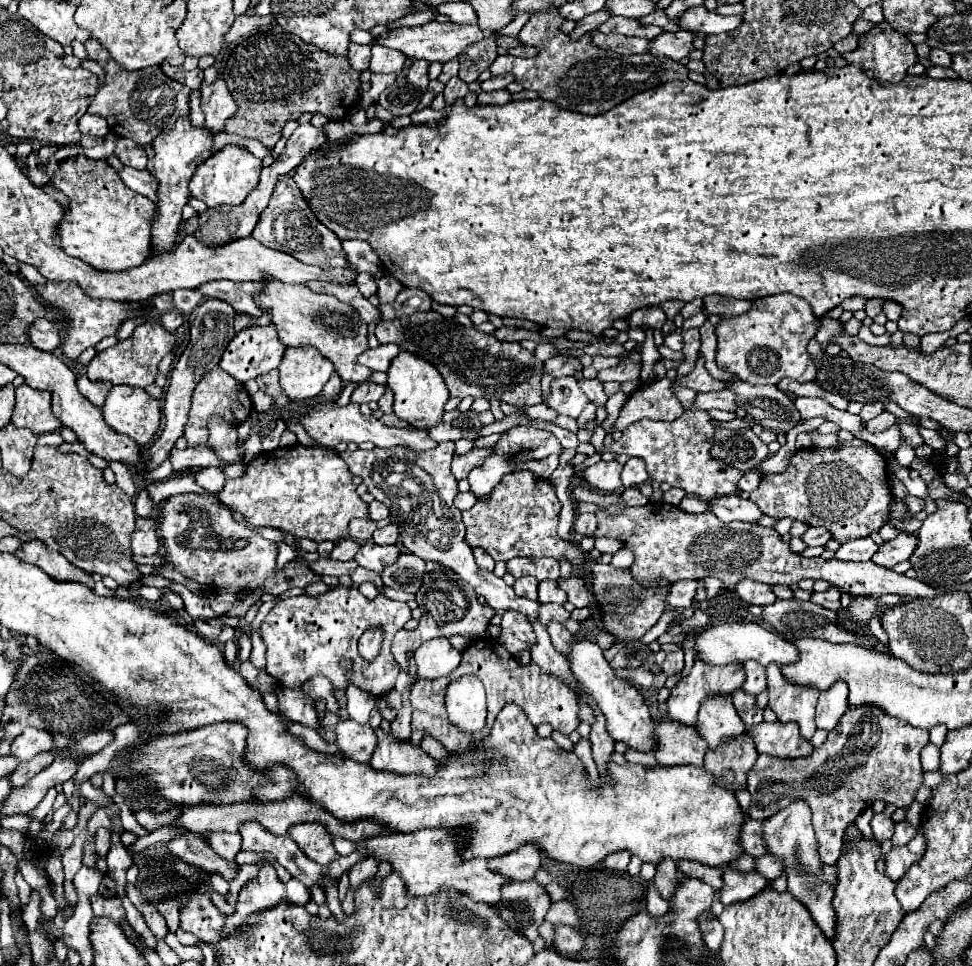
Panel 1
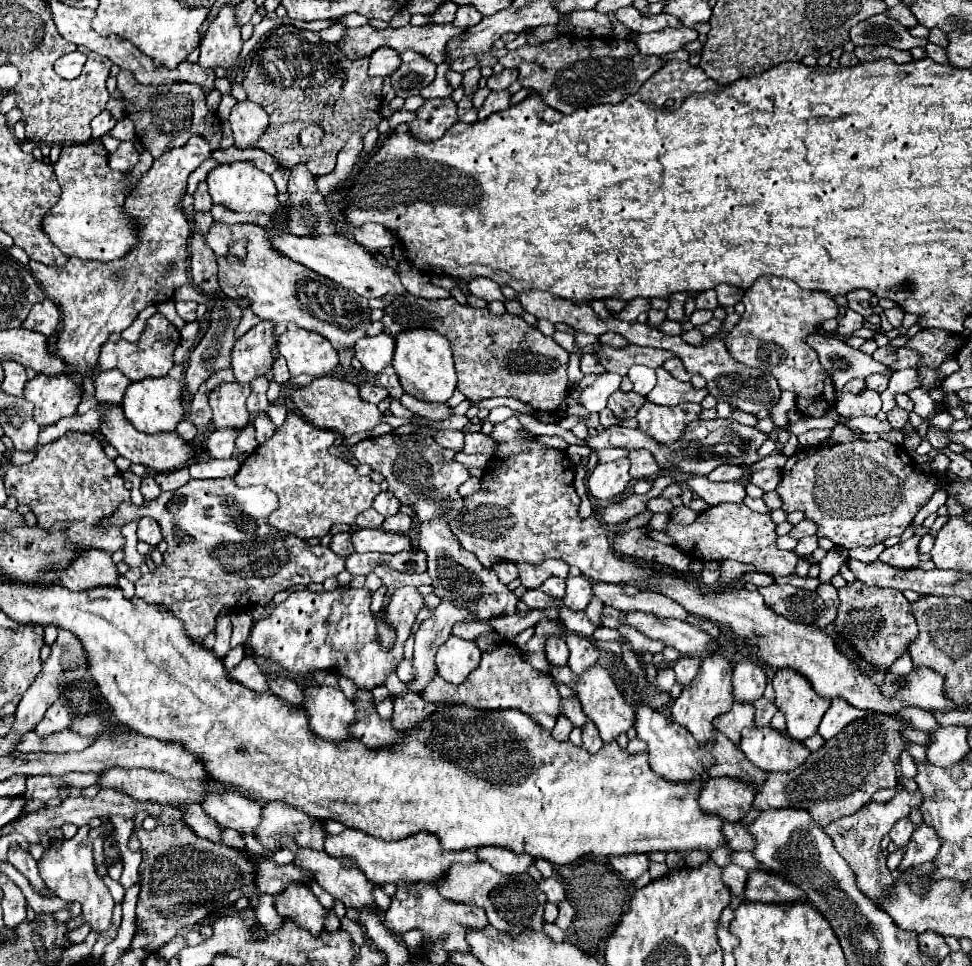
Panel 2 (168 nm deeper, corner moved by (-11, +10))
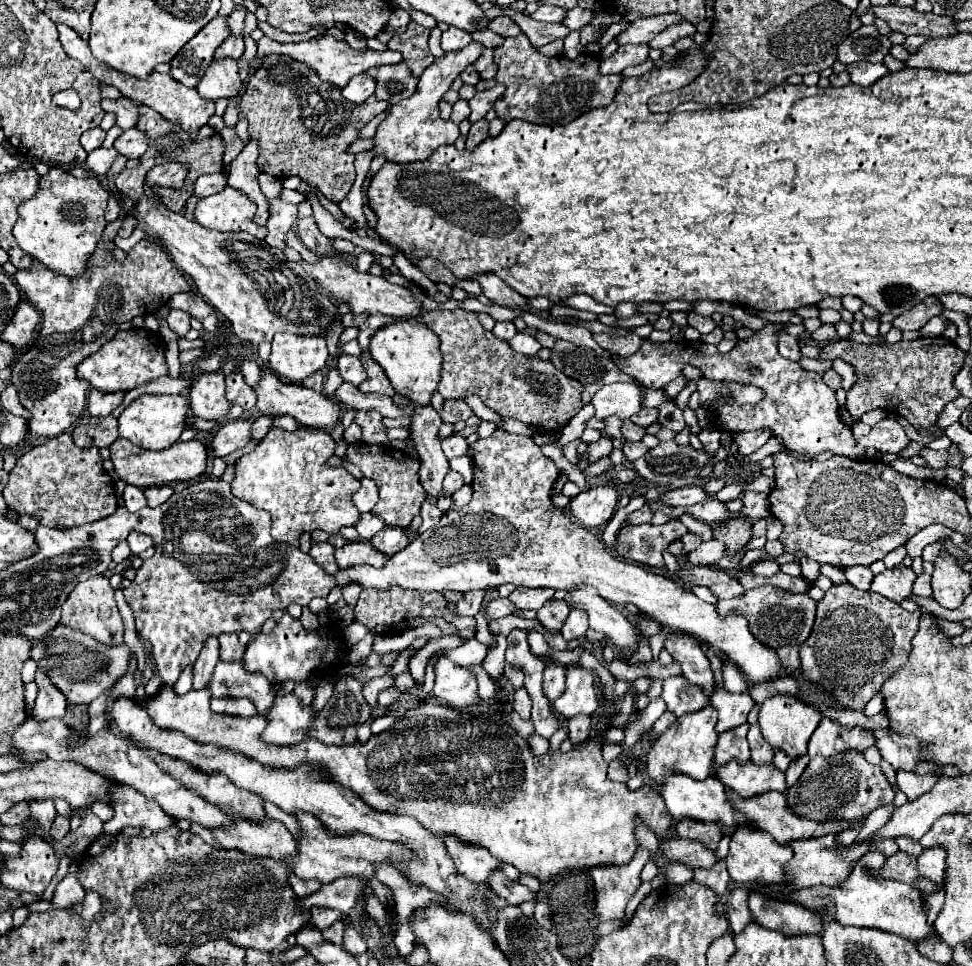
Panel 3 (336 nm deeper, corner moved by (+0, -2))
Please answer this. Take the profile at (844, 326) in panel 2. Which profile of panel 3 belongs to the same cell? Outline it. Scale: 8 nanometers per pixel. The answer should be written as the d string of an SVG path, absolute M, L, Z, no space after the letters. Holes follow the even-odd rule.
M821 325L821 327L819 327L815 333L811 333L811 339L813 339L817 345L827 343L829 339L837 339L835 327L833 327L833 325Z

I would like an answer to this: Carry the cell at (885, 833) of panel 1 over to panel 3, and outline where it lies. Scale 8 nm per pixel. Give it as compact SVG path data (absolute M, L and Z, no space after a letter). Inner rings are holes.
M873 839L873 849L875 851L879 851L879 853L883 853L883 855L887 855L887 857L891 857L891 855L895 855L897 851L899 851L899 847L897 847L897 843L895 843L895 839Z

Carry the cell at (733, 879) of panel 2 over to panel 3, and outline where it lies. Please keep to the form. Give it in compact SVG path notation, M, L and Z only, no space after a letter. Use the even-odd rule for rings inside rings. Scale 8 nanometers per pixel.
M737 887L731 891L731 899L727 899L725 907L727 907L727 919L729 919L729 925L731 925L731 931L737 935L739 931L743 931L749 923L753 923L753 915L749 911L749 905L747 905L747 899L749 899L749 889L743 889L743 887Z

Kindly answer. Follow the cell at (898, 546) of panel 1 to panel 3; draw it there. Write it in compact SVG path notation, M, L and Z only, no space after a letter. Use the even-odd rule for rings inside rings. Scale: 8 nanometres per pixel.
M901 565L895 569L885 569L881 575L875 575L873 583L871 583L871 591L901 603L905 599L911 597L913 591L913 581L917 579L917 575L913 573L913 569Z

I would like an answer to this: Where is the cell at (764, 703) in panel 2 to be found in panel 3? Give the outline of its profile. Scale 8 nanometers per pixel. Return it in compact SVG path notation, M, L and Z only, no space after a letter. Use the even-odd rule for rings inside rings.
M751 725L749 733L747 733L747 739L749 739L749 749L751 749L751 761L755 765L767 765L767 763L773 763L773 749L771 745L763 739L761 731L759 731L759 725Z

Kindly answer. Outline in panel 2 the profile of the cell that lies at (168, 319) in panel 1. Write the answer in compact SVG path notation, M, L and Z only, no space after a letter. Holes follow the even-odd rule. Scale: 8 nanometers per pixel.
M186 301L186 303L176 303L176 311L184 321L194 321L196 319L196 303L194 301Z

